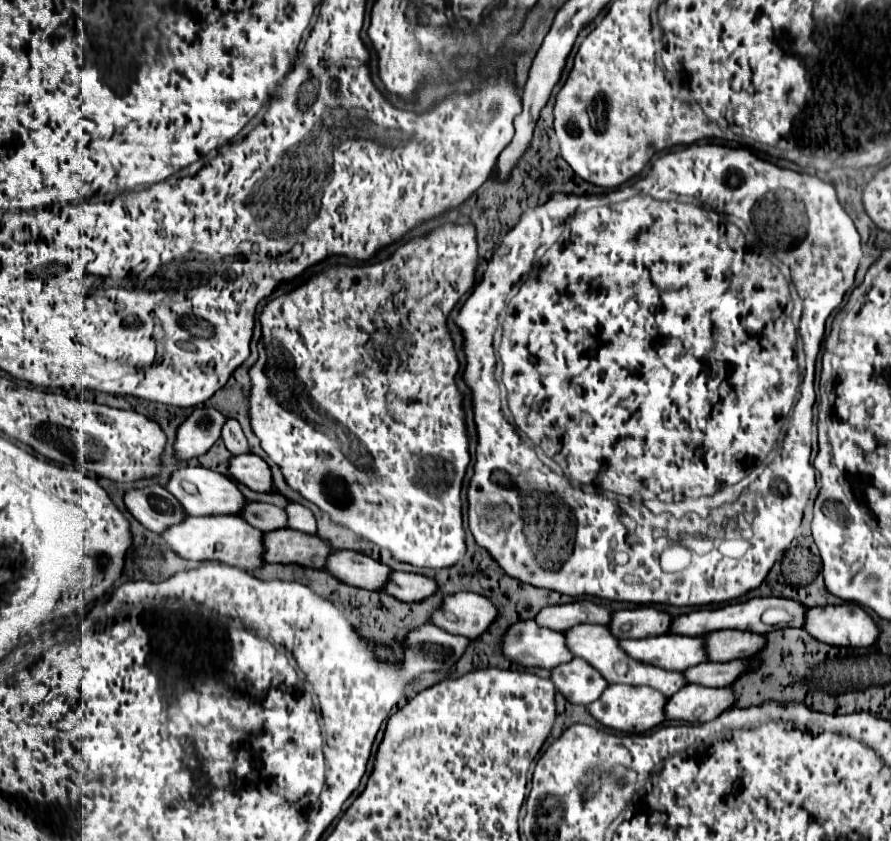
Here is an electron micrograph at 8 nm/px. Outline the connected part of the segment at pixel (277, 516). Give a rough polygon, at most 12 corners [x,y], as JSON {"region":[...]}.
{"region":[[247,501],[239,513],[259,531],[287,527],[283,509]]}

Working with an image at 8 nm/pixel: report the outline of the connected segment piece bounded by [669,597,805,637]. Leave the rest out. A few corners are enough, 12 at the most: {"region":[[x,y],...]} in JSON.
{"region":[[755,597],[695,609],[671,621],[669,633],[701,637],[719,629],[769,633],[761,615],[785,609],[801,627],[805,607],[783,597]]}

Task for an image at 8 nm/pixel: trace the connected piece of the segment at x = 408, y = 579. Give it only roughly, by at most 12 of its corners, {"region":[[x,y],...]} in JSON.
{"region":[[391,571],[381,591],[401,601],[433,595],[437,583],[425,575]]}

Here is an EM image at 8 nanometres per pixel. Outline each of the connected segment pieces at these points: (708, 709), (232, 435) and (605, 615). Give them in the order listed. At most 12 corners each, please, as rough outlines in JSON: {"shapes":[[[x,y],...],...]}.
{"shapes":[[[685,685],[665,703],[667,719],[711,721],[733,691]],[[227,419],[221,439],[233,455],[249,453],[237,419]],[[591,601],[545,607],[535,623],[565,631],[577,623],[609,623]]]}

